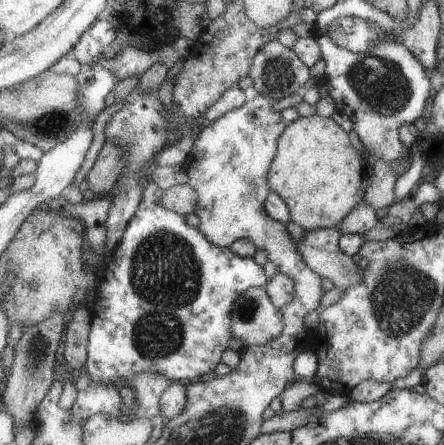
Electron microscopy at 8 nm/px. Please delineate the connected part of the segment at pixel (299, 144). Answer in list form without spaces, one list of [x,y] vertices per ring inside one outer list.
[[[316,114],[307,118],[301,117],[288,125],[286,132],[283,132],[283,135],[279,138],[278,154],[275,156],[273,164],[270,167],[270,188],[285,200],[291,214],[292,222],[303,230],[309,231],[337,227],[339,224],[343,223],[343,220],[346,220],[346,217],[364,200],[369,186],[371,186],[371,170],[370,166],[367,164],[366,156],[359,152],[359,148],[353,144],[353,140],[351,140],[351,136],[349,136],[348,132],[343,130],[333,118],[321,117]]]

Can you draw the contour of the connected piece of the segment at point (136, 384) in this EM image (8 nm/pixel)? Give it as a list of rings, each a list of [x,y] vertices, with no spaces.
[[[149,371],[130,378],[130,386],[137,392],[142,404],[151,407],[149,419],[154,423],[154,427],[159,428],[166,423],[160,401],[166,390],[173,384],[174,382],[171,382],[169,378]]]

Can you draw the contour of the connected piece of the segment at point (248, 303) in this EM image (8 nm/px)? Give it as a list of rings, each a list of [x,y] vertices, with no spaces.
[[[252,287],[238,301],[232,316],[232,338],[240,340],[243,348],[267,345],[284,330],[280,309],[272,304],[265,287]]]

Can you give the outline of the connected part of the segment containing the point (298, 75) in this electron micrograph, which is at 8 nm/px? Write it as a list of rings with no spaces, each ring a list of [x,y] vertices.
[[[274,39],[265,44],[255,56],[249,77],[253,80],[253,87],[259,94],[268,95],[273,101],[279,103],[282,98],[301,94],[309,86],[309,79],[311,79],[309,69],[293,48],[288,48],[281,41]]]

